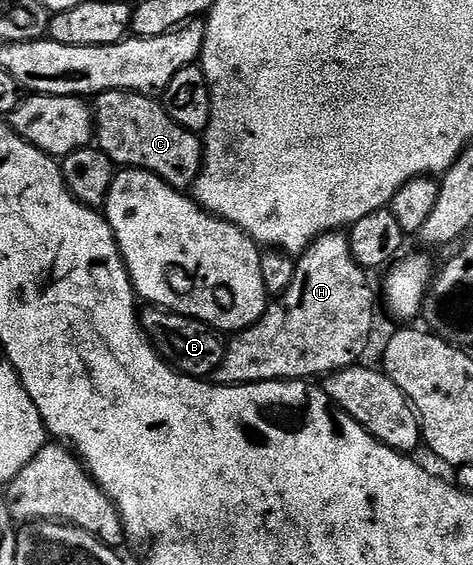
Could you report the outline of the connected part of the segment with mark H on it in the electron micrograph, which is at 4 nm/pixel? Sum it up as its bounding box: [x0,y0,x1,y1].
[214,233,378,385]

